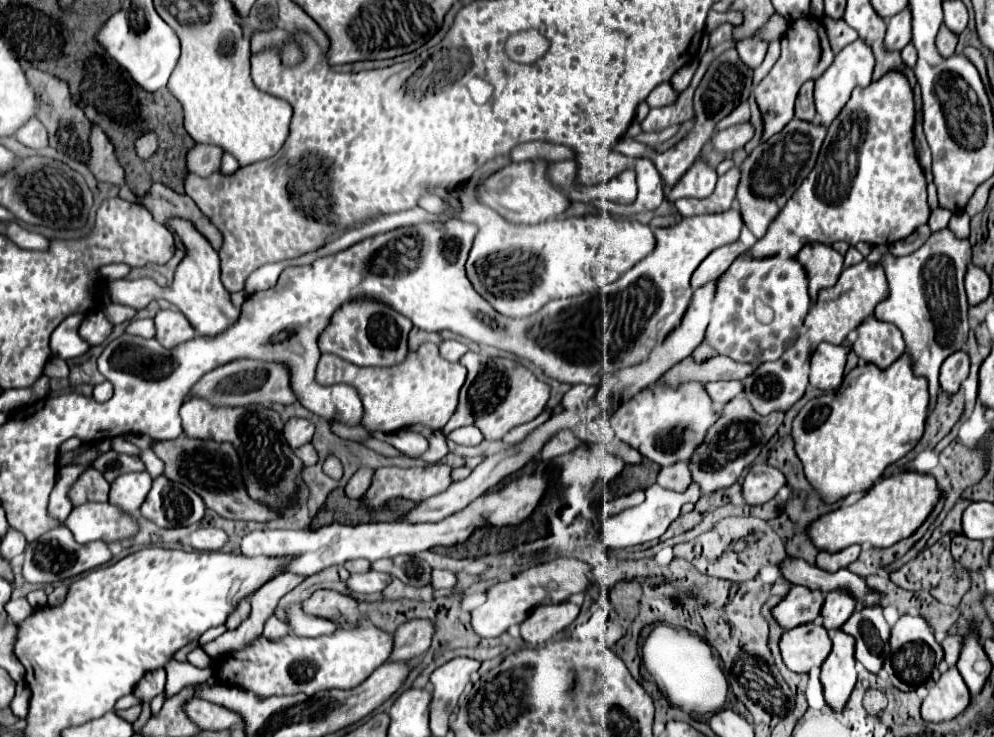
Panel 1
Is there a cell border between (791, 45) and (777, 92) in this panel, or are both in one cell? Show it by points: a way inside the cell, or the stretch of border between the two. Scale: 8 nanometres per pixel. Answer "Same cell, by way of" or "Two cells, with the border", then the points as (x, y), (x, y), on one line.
Same cell, by way of (801, 68)

